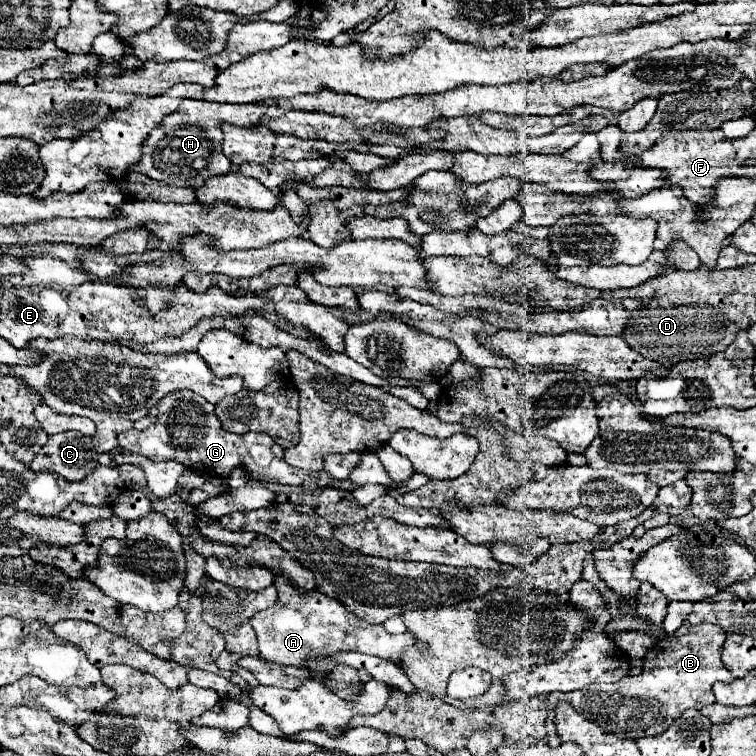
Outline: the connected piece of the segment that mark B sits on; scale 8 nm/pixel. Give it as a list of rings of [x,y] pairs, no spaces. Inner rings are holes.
[[[703,623],[683,625],[674,635],[667,637],[669,638],[655,644],[643,658],[645,665],[641,671],[641,679],[639,675],[635,675],[631,679],[625,677],[617,683],[595,683],[571,693],[549,693],[549,715],[545,719],[547,743],[551,747],[559,745],[553,723],[555,705],[559,701],[569,701],[579,713],[587,715],[603,731],[629,739],[661,735],[685,709],[703,709],[715,703],[715,695],[711,691],[713,683],[733,679],[733,673],[721,661],[721,647],[727,639],[727,633],[717,625]]]

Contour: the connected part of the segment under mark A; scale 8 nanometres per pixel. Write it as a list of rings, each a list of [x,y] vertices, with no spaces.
[[[275,579],[275,587],[279,591],[279,599],[273,607],[259,611],[253,615],[251,625],[259,639],[259,651],[265,661],[279,665],[303,667],[309,659],[317,655],[335,655],[343,651],[359,651],[365,655],[375,655],[387,661],[401,663],[403,649],[413,645],[413,635],[391,635],[383,629],[383,625],[371,625],[349,609],[345,609],[339,601],[325,597],[321,591],[297,591],[287,579]]]

